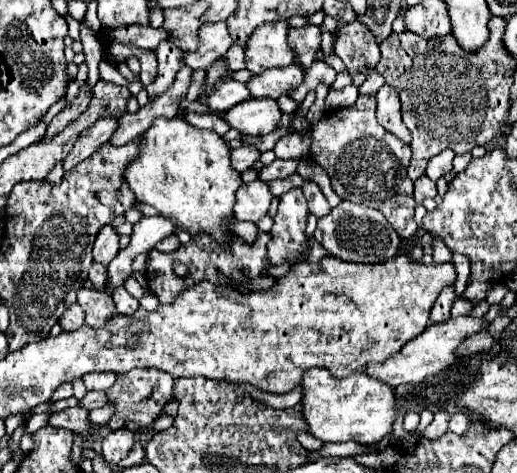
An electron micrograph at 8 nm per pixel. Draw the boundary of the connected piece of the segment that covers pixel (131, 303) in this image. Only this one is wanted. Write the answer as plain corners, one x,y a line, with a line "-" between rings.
124,286
114,288
112,298
114,298
114,302
116,302
116,310
118,310
120,314
134,314
134,312
140,308
140,302
138,302
134,296
130,296
130,294
126,292

